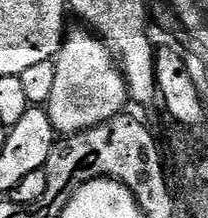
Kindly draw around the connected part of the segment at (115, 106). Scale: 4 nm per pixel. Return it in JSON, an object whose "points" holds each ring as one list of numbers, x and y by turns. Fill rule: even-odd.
{"points":[[89,29,82,31,65,32,62,40,62,48,58,51,54,59,54,69,56,71,56,81,52,84,52,95,44,104,46,116,50,118,55,132,63,136,75,135,78,131,92,129,104,121,108,121,114,115,123,114,125,103,128,103,126,94,126,79,123,78,122,72,119,71,117,63,114,62,114,54,111,53,102,40]]}

